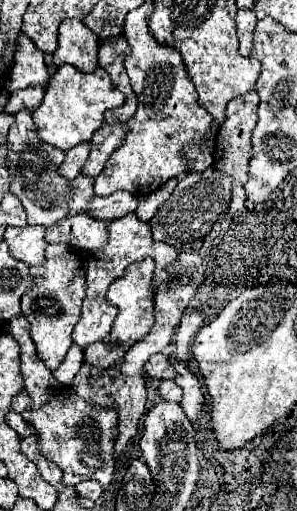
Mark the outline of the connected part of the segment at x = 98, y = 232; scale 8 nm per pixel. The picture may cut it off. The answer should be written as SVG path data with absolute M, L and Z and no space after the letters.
M74 215L46 231L46 243L68 243L85 252L95 252L108 243L108 221L90 215Z

